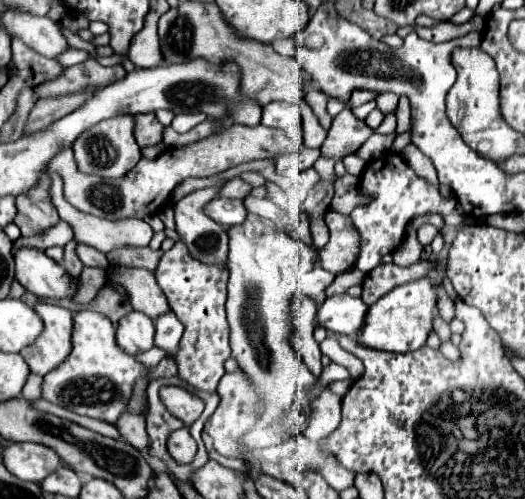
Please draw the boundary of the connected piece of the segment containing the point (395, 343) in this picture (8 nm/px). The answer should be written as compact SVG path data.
M424 277L416 283L396 287L380 301L376 301L368 311L368 323L364 323L364 331L356 337L362 345L382 351L394 351L394 353L406 353L414 351L422 345L426 345L428 335L434 331L434 317L438 315L438 295L436 285Z

